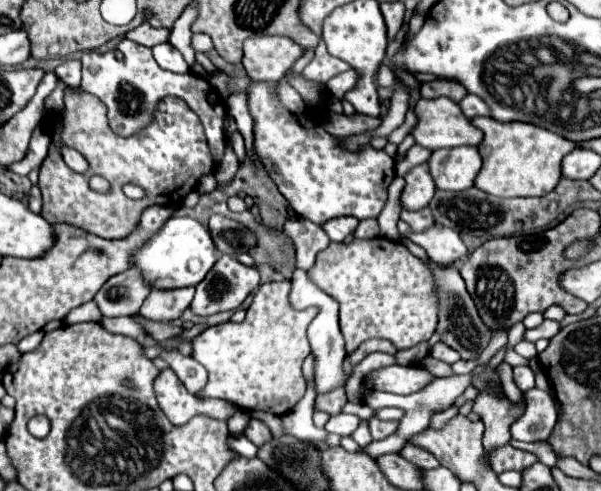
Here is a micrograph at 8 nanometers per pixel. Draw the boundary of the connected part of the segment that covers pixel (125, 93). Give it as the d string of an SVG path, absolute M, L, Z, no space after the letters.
M123 37L116 48L116 52L86 52L82 56L82 90L98 96L106 108L108 108L108 122L110 128L118 136L132 136L146 128L152 122L154 110L158 102L164 96L178 96L182 98L194 112L198 112L198 118L206 130L208 146L212 152L214 166L218 168L224 156L224 136L222 136L222 122L226 116L226 106L220 94L210 86L208 80L186 72L186 74L174 74L168 70L162 70L148 46L136 44L132 40Z

